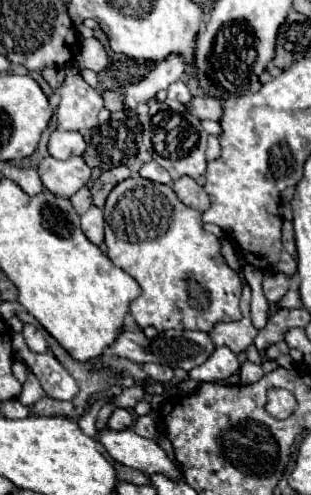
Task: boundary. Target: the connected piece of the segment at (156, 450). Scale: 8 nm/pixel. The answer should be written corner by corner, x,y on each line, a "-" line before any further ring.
103,429
99,441
115,461
131,469
137,469
145,475
159,473
169,479
181,477
177,463
153,439
145,439
137,435
133,429
125,431

